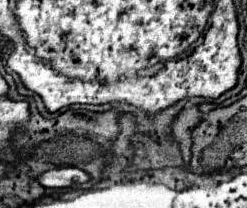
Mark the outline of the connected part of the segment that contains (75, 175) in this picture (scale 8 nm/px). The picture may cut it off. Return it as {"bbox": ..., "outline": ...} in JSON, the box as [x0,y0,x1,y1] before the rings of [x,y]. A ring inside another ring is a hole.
{"bbox":[37,166,89,188],"outline":[[[73,166],[53,168],[37,176],[37,182],[45,188],[77,188],[87,180],[89,176],[83,170]]]}

